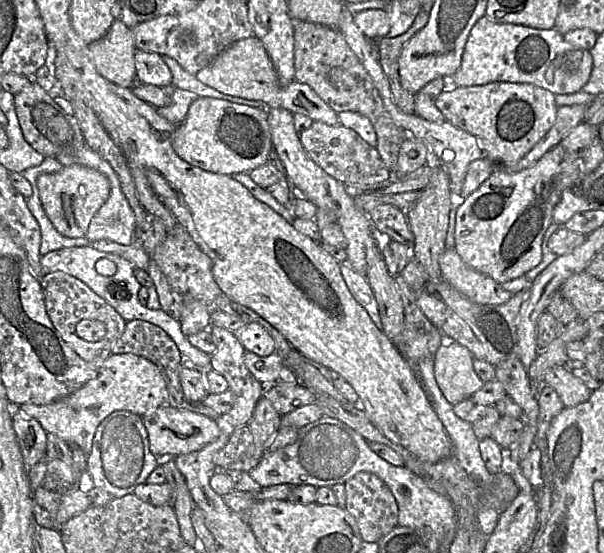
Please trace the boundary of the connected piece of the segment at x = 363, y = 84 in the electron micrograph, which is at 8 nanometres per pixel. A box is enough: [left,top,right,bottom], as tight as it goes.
[294,21,407,176]

